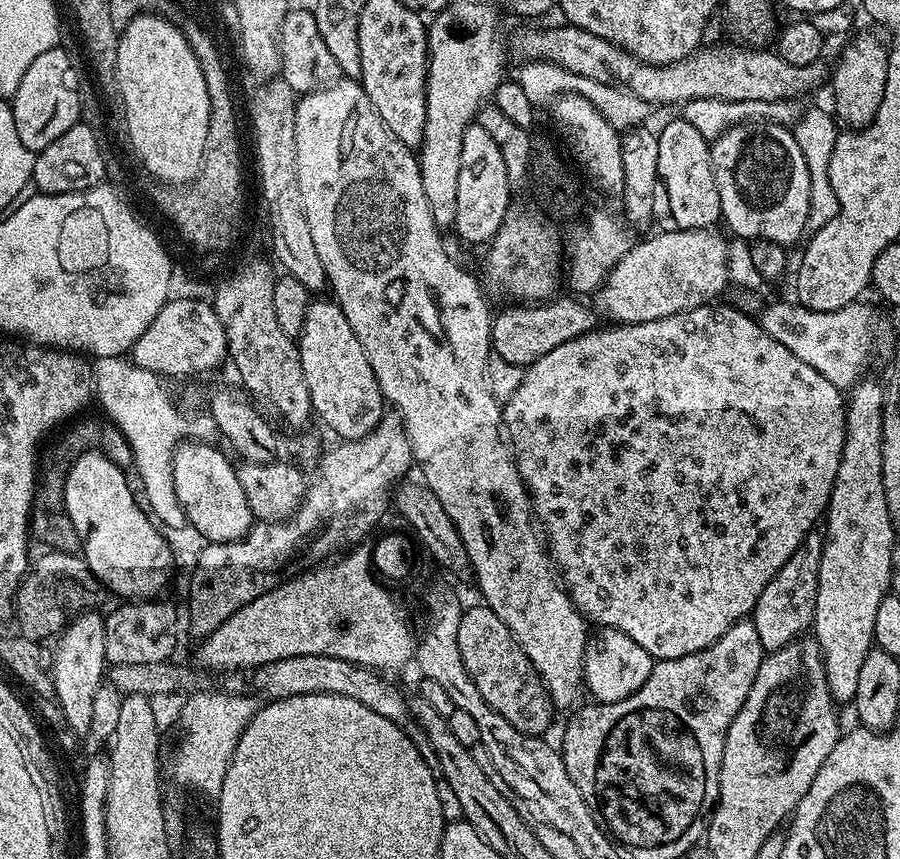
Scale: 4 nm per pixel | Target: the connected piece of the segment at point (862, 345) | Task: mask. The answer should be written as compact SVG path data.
M780 300L777 304L768 304L758 315L760 329L782 342L794 358L802 358L806 366L814 366L826 382L835 388L848 390L865 375L864 363L872 352L872 343L876 340L876 316L865 302L842 306L842 310L833 312L814 312L801 304Z

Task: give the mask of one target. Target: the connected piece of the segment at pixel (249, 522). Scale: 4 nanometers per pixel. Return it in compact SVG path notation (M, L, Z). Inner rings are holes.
M181 442L173 454L174 490L185 512L190 528L193 528L209 544L240 540L254 523L246 494L238 482L237 465L231 464L218 449L208 442Z

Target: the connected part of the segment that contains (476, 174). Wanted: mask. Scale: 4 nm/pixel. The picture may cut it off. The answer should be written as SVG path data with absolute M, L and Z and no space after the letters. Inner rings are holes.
M471 123L465 130L461 144L461 169L458 170L457 213L454 216L454 231L468 244L487 245L498 234L513 203L514 189L508 181L506 162L498 142L482 130L478 123Z

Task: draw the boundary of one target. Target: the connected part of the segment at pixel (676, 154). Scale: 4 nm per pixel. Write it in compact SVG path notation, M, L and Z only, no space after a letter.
M682 118L659 129L656 182L654 212L668 223L665 225L676 230L702 230L721 223L720 199L712 181L710 142Z

